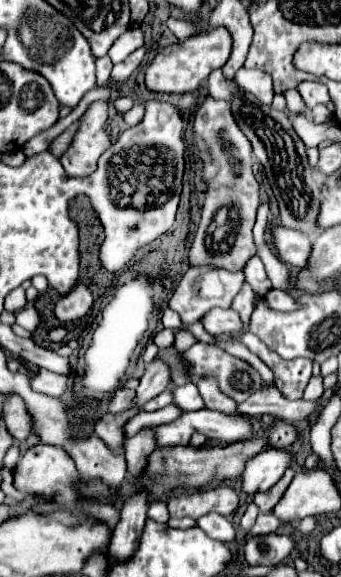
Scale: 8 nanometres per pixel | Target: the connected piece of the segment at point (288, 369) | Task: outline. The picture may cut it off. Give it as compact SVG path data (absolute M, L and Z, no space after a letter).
M246 331L238 337L254 355L258 355L274 373L274 385L276 389L290 401L296 401L302 397L302 393L312 376L312 361L310 359L292 359L286 361L280 355L274 355L256 335Z

